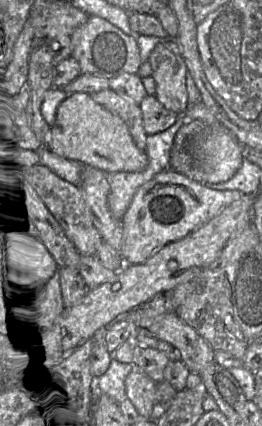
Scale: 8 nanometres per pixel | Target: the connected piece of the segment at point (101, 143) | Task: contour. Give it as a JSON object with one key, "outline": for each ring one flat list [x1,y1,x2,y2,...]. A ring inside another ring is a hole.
{"outline":[[77,92,62,101,59,105,53,125,45,140,45,146,55,155,67,160,75,161,81,165,88,165,102,170,103,172,140,172,148,164,145,151,139,149,133,141,126,123,116,114,105,109,94,101,86,92]]}

